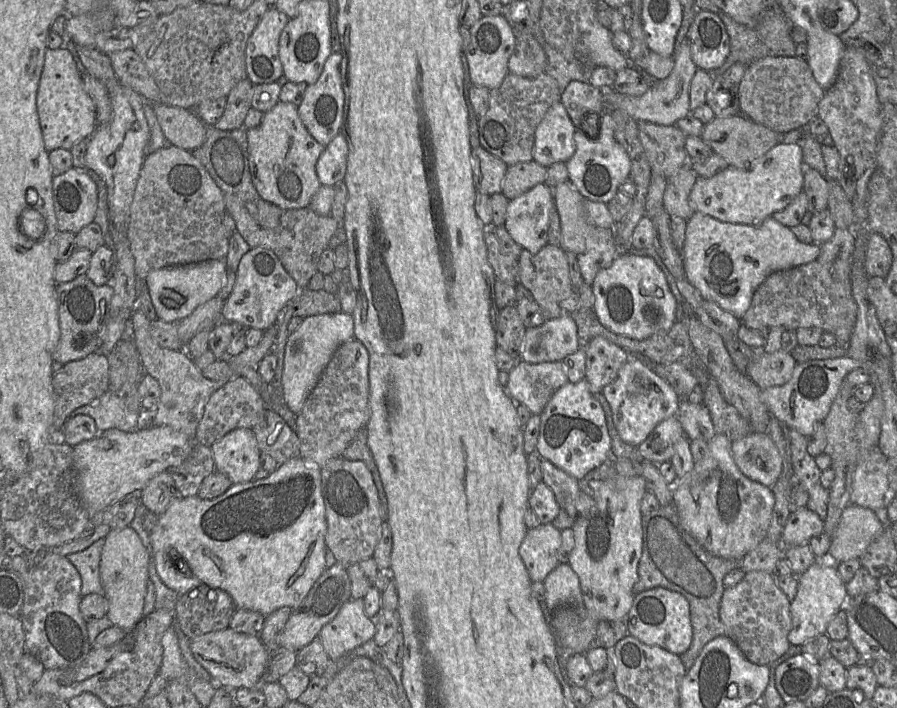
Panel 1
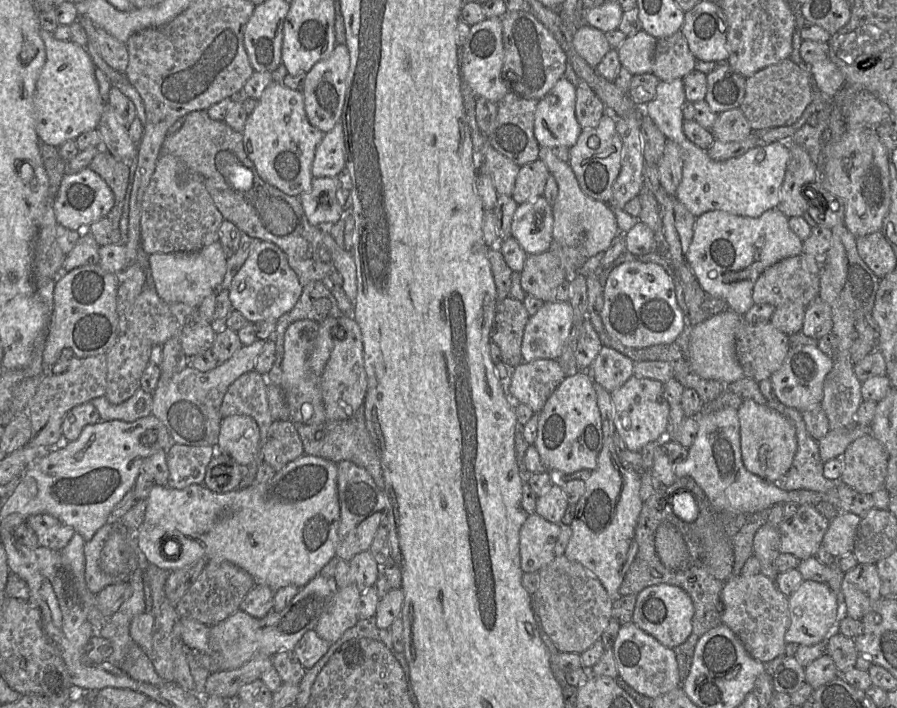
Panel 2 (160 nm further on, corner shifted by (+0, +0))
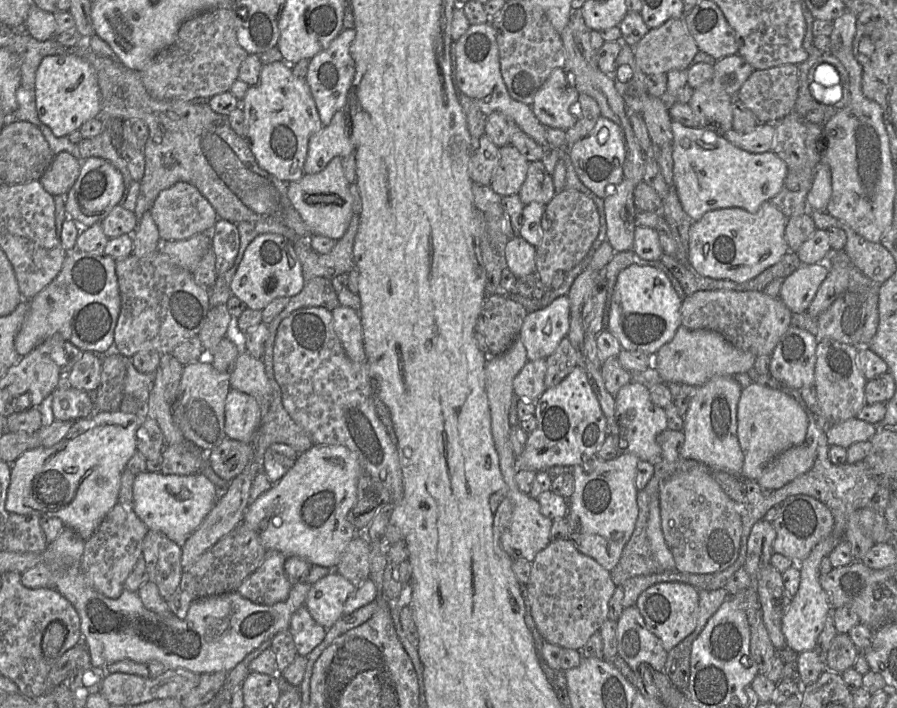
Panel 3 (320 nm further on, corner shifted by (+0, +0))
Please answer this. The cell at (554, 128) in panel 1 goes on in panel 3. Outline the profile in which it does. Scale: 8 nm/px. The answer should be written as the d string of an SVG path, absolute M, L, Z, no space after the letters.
M556 68L536 93L532 110L545 127L566 131L577 121L569 109L578 101L579 94L565 70Z

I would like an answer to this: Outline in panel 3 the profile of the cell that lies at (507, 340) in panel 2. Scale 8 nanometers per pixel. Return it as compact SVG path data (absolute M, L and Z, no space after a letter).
M485 296L474 329L485 337L492 355L501 355L519 337L527 313L521 304L509 298Z

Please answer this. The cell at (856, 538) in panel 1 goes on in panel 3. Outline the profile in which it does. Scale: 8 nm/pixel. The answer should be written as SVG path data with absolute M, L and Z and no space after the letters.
M717 376L699 386L691 397L684 416L684 444L680 458L693 459L705 464L712 471L724 471L732 475L741 475L744 458L737 438L737 404L742 388L732 376Z

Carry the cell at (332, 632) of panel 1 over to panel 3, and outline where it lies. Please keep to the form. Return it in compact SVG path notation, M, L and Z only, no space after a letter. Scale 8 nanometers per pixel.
M331 569L311 585L305 607L316 623L329 629L343 616L344 603L355 589L352 583Z

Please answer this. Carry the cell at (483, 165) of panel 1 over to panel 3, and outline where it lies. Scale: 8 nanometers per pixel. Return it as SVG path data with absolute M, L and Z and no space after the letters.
M499 147L499 162L491 178L491 189L500 196L518 194L523 184L529 162L517 148Z

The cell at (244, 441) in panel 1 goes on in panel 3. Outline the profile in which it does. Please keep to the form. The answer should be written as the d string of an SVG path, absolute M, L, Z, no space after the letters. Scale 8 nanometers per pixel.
M230 388L225 403L226 438L251 443L261 424L261 409L256 399Z

